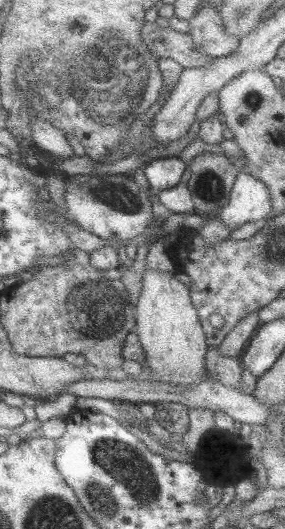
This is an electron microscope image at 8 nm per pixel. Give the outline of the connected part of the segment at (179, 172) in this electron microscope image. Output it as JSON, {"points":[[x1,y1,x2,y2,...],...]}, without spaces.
{"points":[[179,156,156,158,144,170,152,187,159,192,172,189,182,183,188,162]]}

